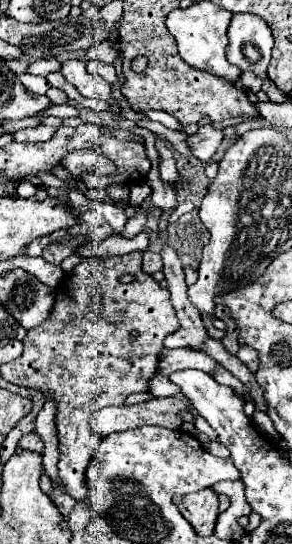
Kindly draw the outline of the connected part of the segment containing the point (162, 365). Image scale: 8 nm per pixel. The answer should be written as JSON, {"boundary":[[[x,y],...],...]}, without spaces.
{"boundary":[[[182,347],[182,349],[164,349],[160,353],[158,373],[170,375],[178,369],[200,369],[200,371],[206,371],[206,373],[214,375],[218,367],[220,365],[214,363],[214,359],[208,357],[204,351]]]}

